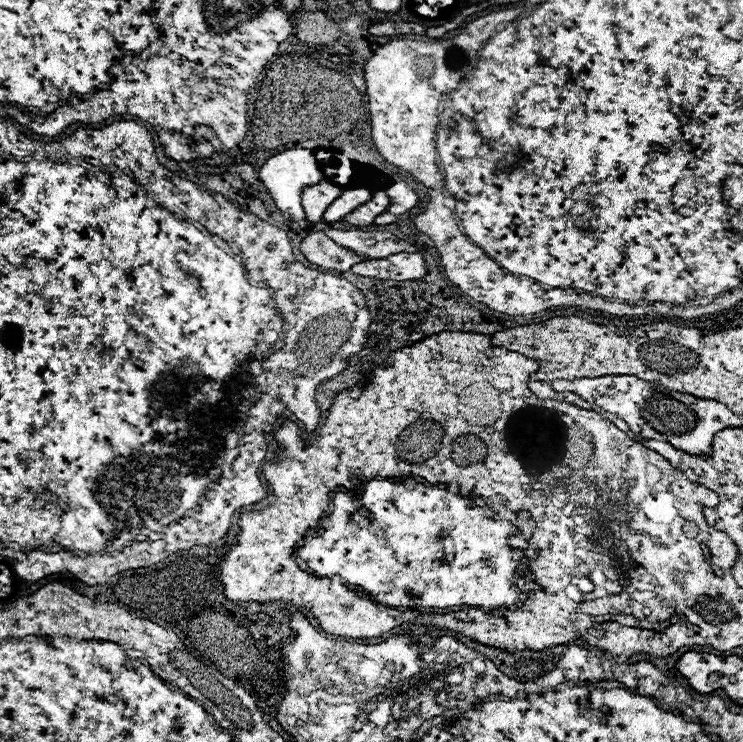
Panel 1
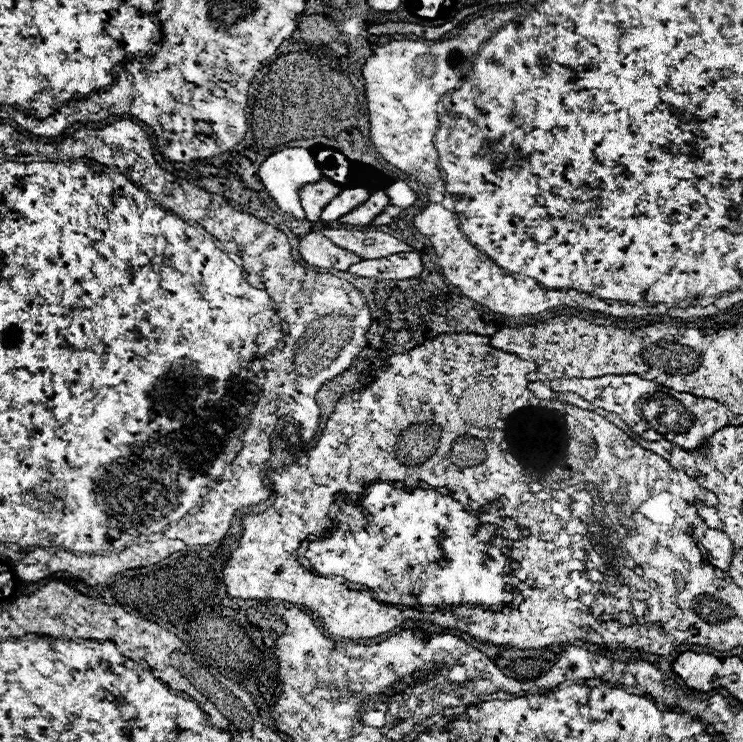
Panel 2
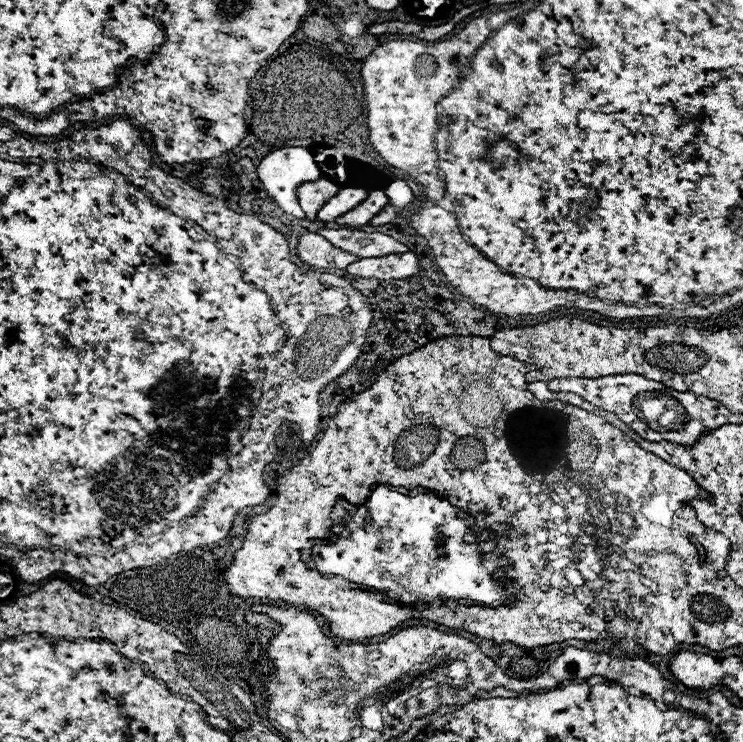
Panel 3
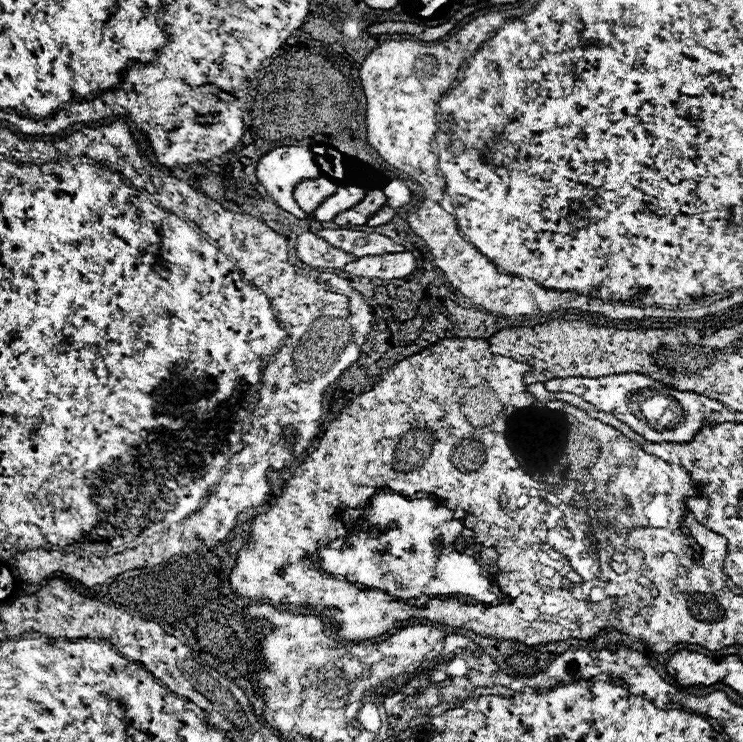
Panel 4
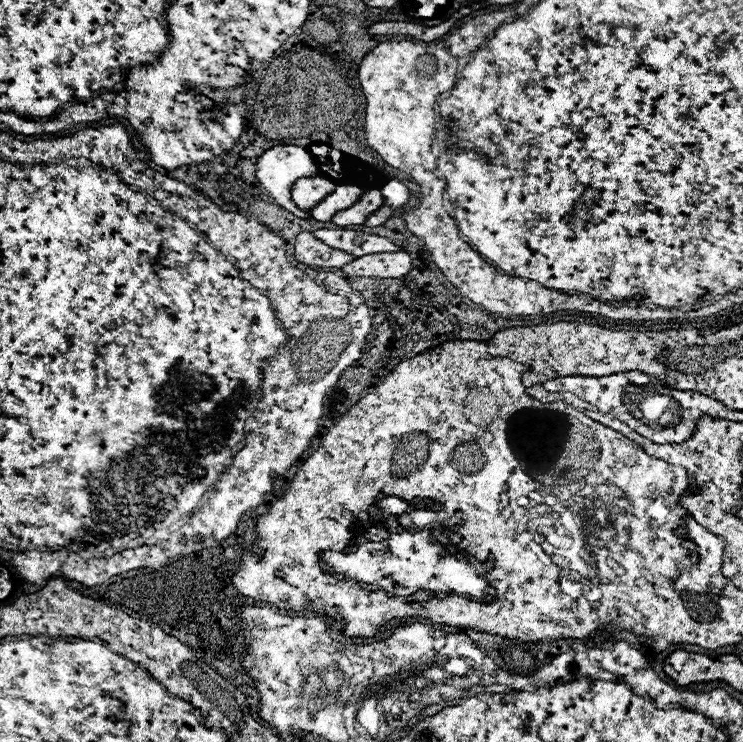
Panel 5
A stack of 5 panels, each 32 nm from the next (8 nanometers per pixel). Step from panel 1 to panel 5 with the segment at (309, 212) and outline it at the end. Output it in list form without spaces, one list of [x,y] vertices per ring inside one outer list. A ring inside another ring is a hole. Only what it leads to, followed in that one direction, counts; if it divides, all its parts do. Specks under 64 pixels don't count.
[[[302,176],[292,184],[292,200],[298,208],[302,210],[310,210],[314,204],[318,204],[320,200],[324,200],[332,190],[336,188],[336,184],[330,178],[324,176]]]

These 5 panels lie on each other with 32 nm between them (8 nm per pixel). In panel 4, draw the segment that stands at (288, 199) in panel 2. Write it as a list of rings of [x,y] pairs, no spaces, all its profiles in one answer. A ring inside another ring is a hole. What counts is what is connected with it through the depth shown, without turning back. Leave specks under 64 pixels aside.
[[[280,146],[280,148],[274,148],[274,150],[266,152],[266,154],[258,160],[256,176],[258,176],[258,180],[262,182],[262,186],[266,188],[266,192],[276,200],[276,204],[278,204],[282,210],[294,214],[294,216],[300,218],[300,220],[308,216],[306,212],[302,212],[302,210],[298,208],[298,204],[294,202],[294,196],[292,196],[294,186],[298,184],[298,180],[310,180],[310,178],[318,178],[318,176],[320,176],[320,168],[316,166],[314,156],[312,156],[312,152],[310,152],[308,148],[304,148],[304,146]]]

